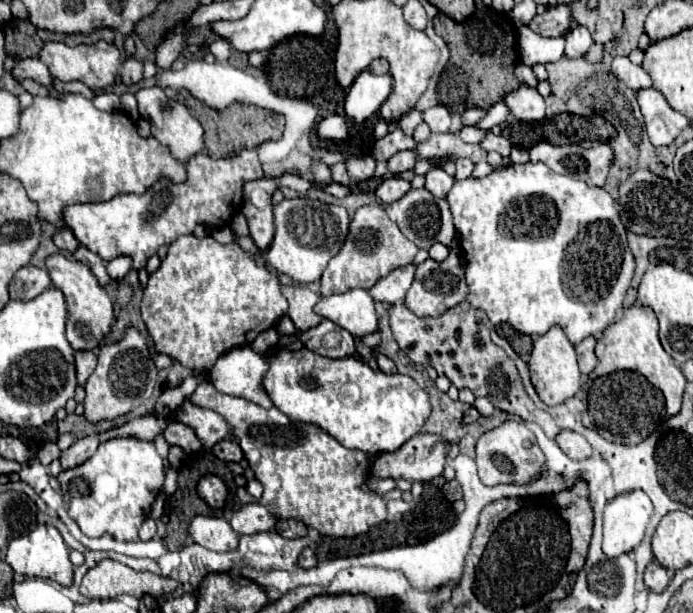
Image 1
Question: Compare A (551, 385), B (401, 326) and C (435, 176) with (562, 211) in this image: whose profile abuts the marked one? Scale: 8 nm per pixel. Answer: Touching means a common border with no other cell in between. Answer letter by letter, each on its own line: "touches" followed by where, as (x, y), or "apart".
A: touches (563, 333)
B: touches (480, 310)
C: touches (450, 189)

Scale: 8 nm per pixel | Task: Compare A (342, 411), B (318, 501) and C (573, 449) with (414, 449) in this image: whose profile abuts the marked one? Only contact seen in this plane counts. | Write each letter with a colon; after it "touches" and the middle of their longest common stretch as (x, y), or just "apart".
A: touches (398, 447)
B: touches (369, 466)
C: apart

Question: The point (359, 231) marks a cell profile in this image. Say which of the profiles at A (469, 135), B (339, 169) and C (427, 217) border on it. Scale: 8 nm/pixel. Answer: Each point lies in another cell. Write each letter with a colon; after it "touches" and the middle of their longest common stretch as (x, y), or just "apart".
A: apart
B: apart
C: touches (399, 229)

